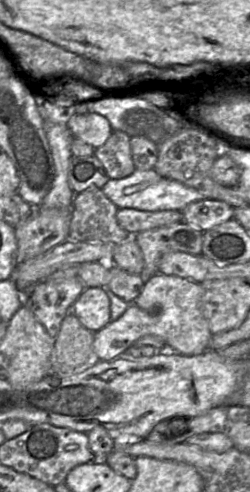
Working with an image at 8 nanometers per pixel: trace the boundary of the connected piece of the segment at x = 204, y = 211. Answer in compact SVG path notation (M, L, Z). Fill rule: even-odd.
M208 198L189 203L181 212L184 222L202 231L231 220L234 216L234 208L231 205Z

